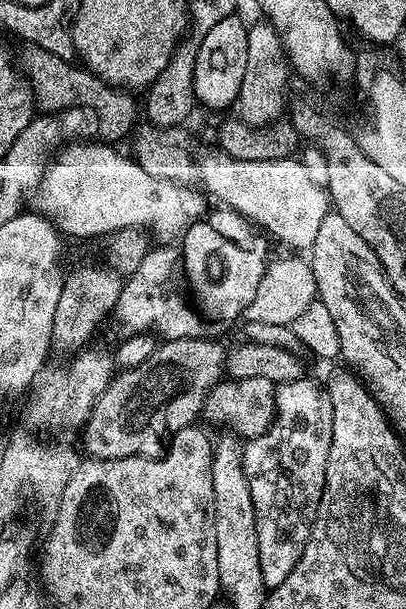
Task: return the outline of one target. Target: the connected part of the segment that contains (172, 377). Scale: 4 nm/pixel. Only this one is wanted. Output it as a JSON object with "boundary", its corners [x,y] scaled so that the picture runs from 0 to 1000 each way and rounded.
{"boundary":[[[512,552],[463,557],[429,557],[406,560],[401,565],[387,567],[379,585],[369,585],[369,591],[360,591],[350,598],[340,598],[325,608],[296,608],[278,619],[276,627],[261,637],[261,644],[251,644],[251,650],[241,650],[241,657],[232,663],[232,670],[222,677],[217,693],[207,698],[202,708],[202,726],[207,719],[207,732],[219,739],[229,754],[259,759],[261,755],[300,755],[303,752],[394,752],[414,741],[414,734],[426,719],[438,713],[451,713],[456,706],[475,698],[480,686],[495,685],[502,658],[512,654],[512,645],[527,639],[537,629],[547,626],[557,614],[557,575],[542,570],[537,563],[520,562]]]}

